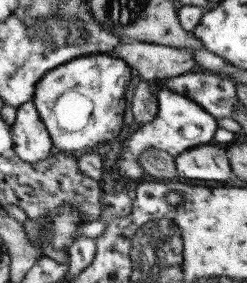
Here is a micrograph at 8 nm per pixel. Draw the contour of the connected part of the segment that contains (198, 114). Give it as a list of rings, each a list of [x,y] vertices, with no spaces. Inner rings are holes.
[[[158,88],[155,94],[157,102],[157,113],[151,121],[137,125],[137,128],[129,134],[123,142],[120,142],[115,170],[121,178],[127,182],[135,182],[143,178],[142,167],[139,165],[138,157],[145,148],[158,148],[164,150],[169,156],[177,157],[181,152],[197,145],[212,144],[213,132],[218,127],[215,118],[207,114],[201,106],[194,104],[185,96],[175,92]]]

